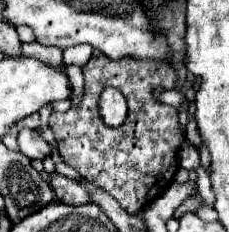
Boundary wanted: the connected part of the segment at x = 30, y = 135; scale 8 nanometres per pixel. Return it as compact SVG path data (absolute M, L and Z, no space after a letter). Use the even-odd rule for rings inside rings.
M29 128L19 130L17 142L19 142L19 152L31 160L37 160L37 158L43 160L51 156L51 146L39 136L37 130L29 130Z

